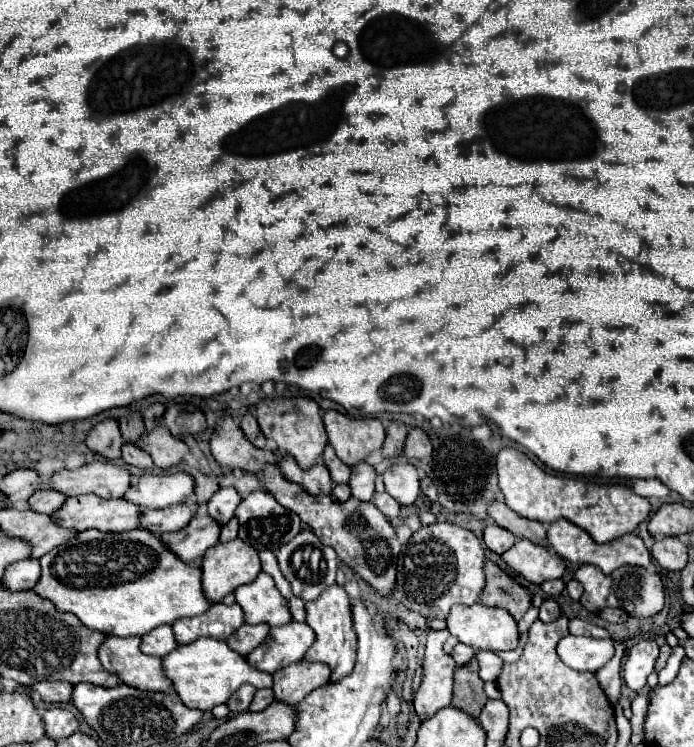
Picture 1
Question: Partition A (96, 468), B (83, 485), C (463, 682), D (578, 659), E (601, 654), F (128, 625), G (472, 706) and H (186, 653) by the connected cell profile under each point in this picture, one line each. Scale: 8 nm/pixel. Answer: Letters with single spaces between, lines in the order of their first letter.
A B
C G
D E
F
H

